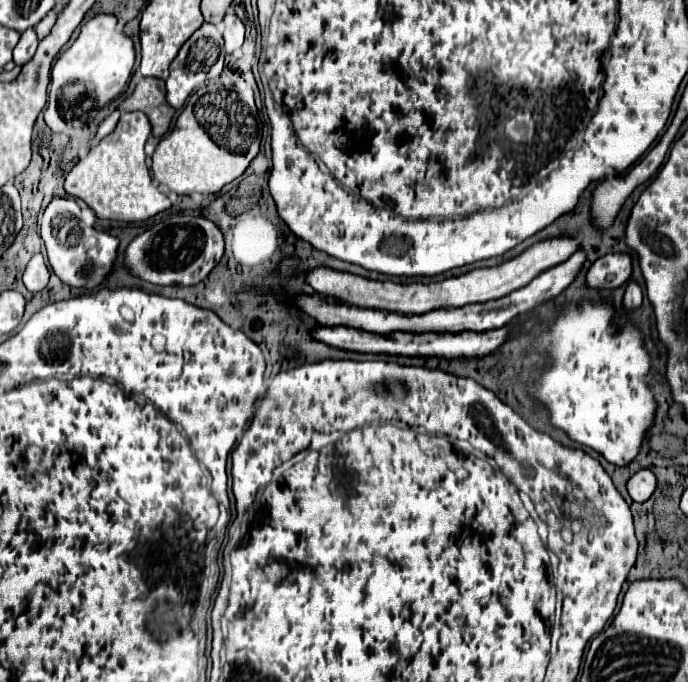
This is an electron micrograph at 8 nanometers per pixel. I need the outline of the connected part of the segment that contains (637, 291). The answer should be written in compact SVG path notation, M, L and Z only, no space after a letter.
M629 282L627 288L625 288L625 294L623 294L623 310L625 312L637 310L641 306L641 300L643 300L641 288L635 282Z

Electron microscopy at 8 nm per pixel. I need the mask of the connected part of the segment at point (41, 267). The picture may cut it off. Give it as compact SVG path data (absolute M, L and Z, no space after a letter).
M35 254L27 264L27 270L23 274L23 284L31 294L41 292L49 284L49 268L41 254Z

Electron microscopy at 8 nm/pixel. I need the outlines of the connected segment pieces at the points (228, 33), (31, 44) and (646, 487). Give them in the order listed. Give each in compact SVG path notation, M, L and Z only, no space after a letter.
M227 12L225 14L225 30L223 30L223 38L225 38L225 50L233 52L237 48L241 48L243 38L245 38L245 26L243 22L237 18L235 12Z
M33 28L25 30L25 32L21 34L19 44L17 44L15 50L13 50L13 60L15 60L15 64L17 64L17 66L27 64L27 62L33 58L33 54L35 54L35 50L37 50L37 44L39 44L39 38L37 38L35 30L33 30Z
M651 470L635 472L627 482L627 492L635 502L645 502L655 490L655 476Z

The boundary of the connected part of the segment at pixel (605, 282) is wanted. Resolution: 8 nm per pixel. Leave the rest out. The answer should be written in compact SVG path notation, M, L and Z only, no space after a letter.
M607 254L587 270L587 288L613 290L631 276L631 258L627 254Z

